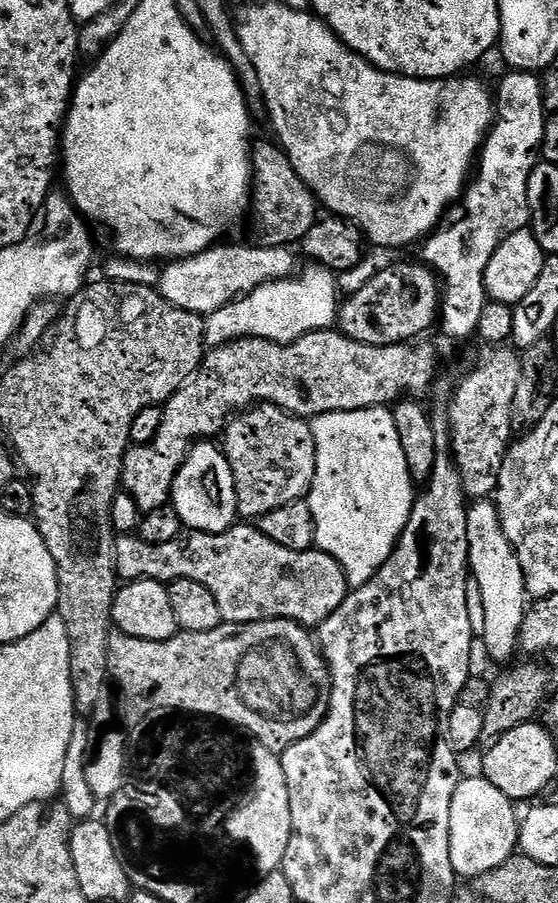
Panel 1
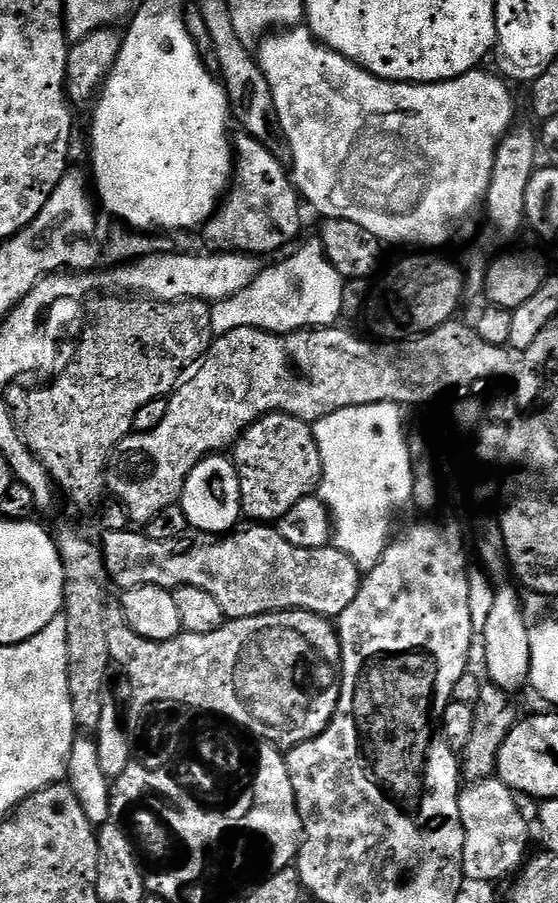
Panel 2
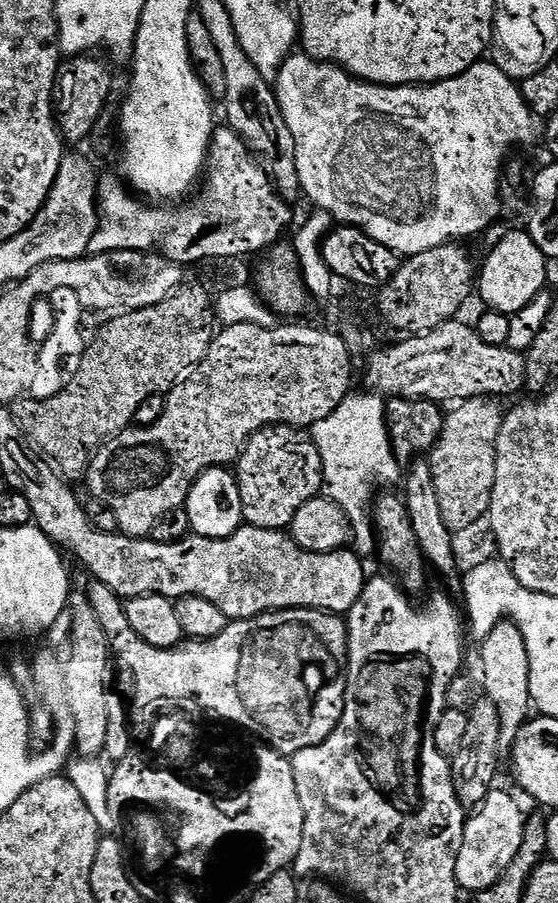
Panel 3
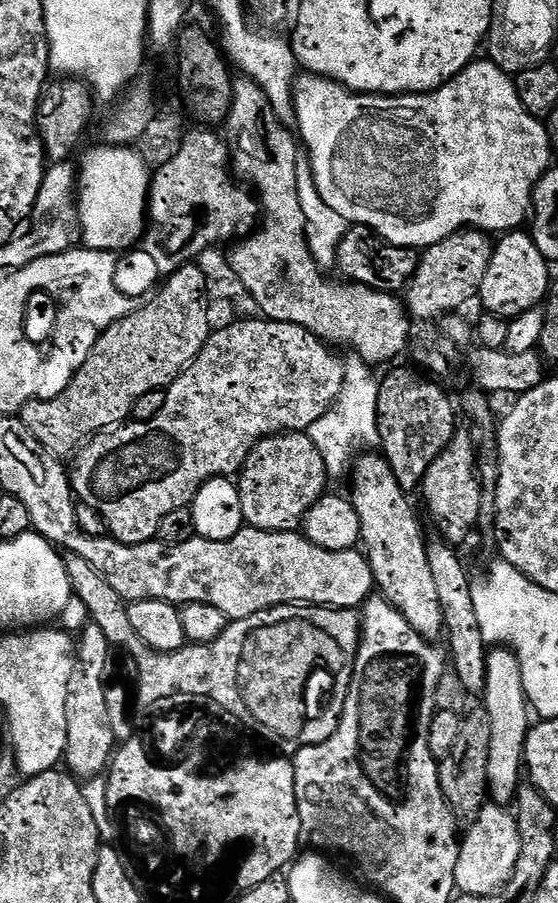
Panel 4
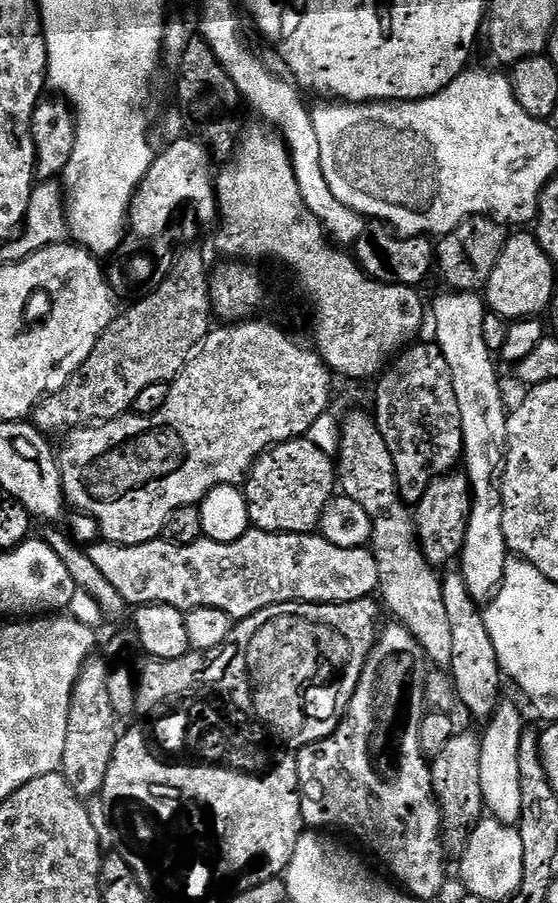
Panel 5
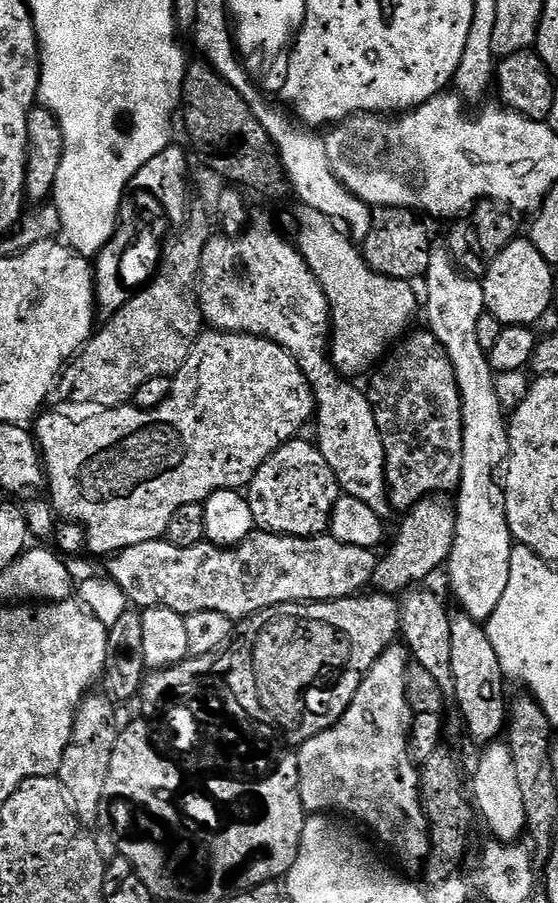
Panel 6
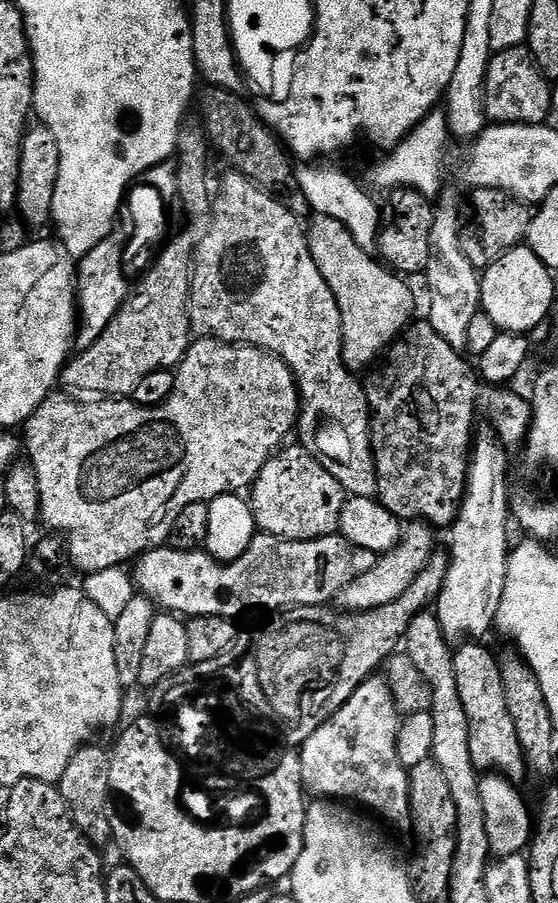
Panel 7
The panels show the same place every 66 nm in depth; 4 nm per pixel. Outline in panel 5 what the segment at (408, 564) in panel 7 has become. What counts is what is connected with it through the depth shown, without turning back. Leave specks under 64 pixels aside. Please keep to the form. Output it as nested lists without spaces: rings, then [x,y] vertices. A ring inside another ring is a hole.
[[[453,470],[447,476],[439,476],[422,494],[422,498],[414,506],[414,521],[420,546],[424,557],[433,566],[448,564],[457,559],[464,549],[464,538],[468,515],[472,505],[472,491],[468,485],[467,475],[463,471]]]

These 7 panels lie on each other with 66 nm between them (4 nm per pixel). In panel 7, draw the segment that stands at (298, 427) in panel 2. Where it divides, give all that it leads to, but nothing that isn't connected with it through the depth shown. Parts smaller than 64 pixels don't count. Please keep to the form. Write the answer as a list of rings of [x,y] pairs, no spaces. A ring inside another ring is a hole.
[[[281,447],[275,454],[269,456],[255,482],[252,483],[250,503],[257,529],[261,533],[277,536],[279,540],[317,540],[323,536],[337,535],[342,506],[346,499],[344,487],[336,481],[334,474],[326,471],[305,448],[288,447]]]

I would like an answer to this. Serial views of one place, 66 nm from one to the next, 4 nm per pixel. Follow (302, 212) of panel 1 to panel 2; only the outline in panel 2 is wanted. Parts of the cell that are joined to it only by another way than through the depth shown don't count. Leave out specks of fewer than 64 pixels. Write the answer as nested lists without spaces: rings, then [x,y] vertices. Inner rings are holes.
[[[241,131],[239,133],[240,137],[235,137],[234,140],[234,179],[216,212],[208,219],[208,223],[204,225],[202,229],[202,235],[204,235],[204,240],[209,245],[209,249],[218,252],[238,252],[241,254],[247,254],[249,256],[254,256],[257,258],[265,258],[271,252],[276,252],[279,248],[284,248],[296,235],[300,232],[300,204],[302,208],[302,197],[296,190],[296,185],[290,175],[289,169],[286,167],[285,161],[279,160],[274,153],[267,148],[262,142],[258,142],[252,135],[248,132]]]

